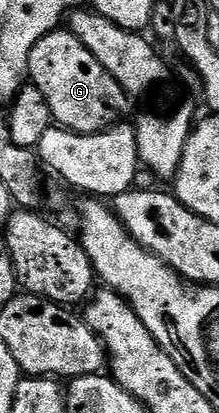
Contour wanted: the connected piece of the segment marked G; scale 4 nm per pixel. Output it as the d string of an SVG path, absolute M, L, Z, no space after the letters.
M66 28L52 31L32 48L28 78L48 100L53 121L78 134L98 134L119 125L132 101L131 95L106 71L104 64Z

